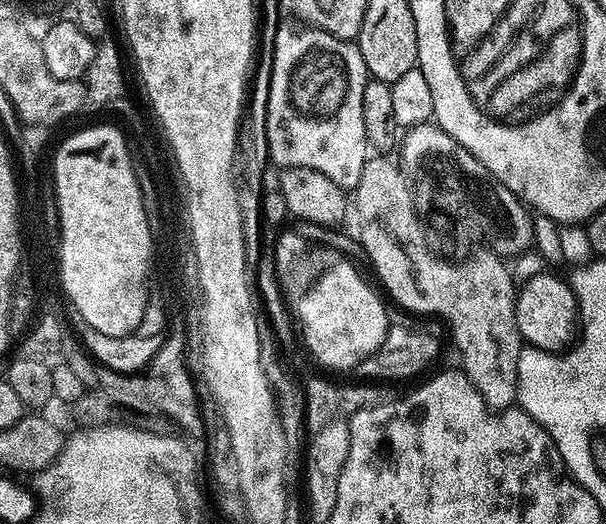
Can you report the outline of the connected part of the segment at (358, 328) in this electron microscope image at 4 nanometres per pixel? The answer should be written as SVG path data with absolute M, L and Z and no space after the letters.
M356 267L349 271L335 271L332 279L321 278L313 290L304 294L303 302L295 309L295 316L301 319L301 332L305 335L305 344L309 352L325 368L353 368L361 366L366 358L375 354L383 342L383 338L389 332L391 319L385 313L379 297L373 293L373 288L359 274Z

